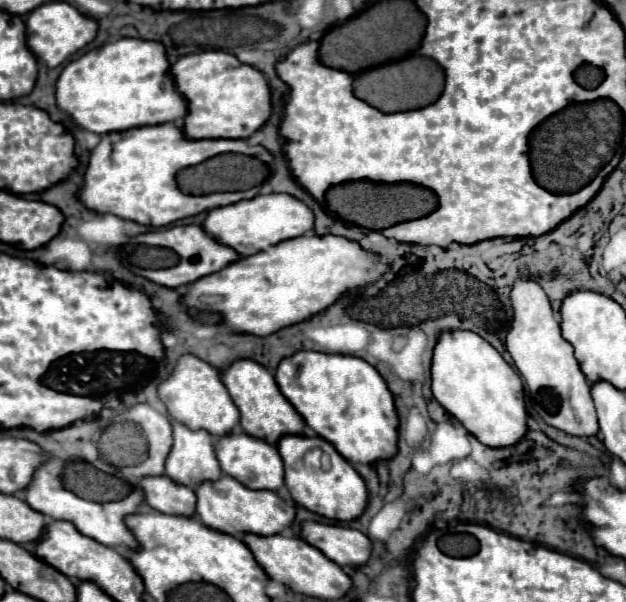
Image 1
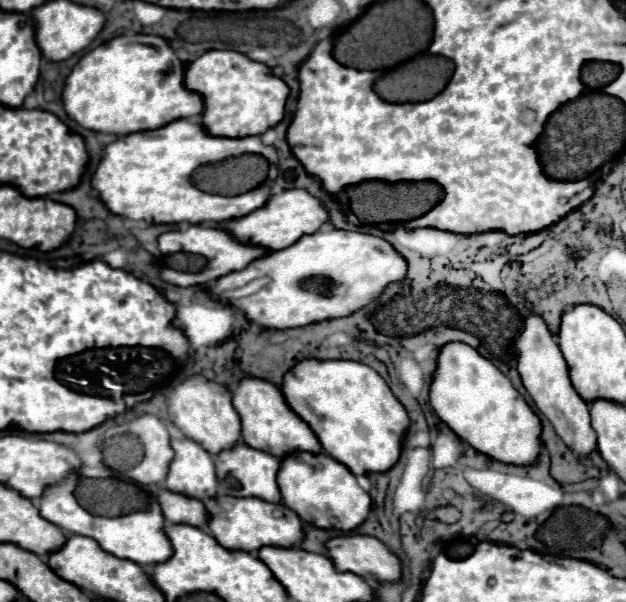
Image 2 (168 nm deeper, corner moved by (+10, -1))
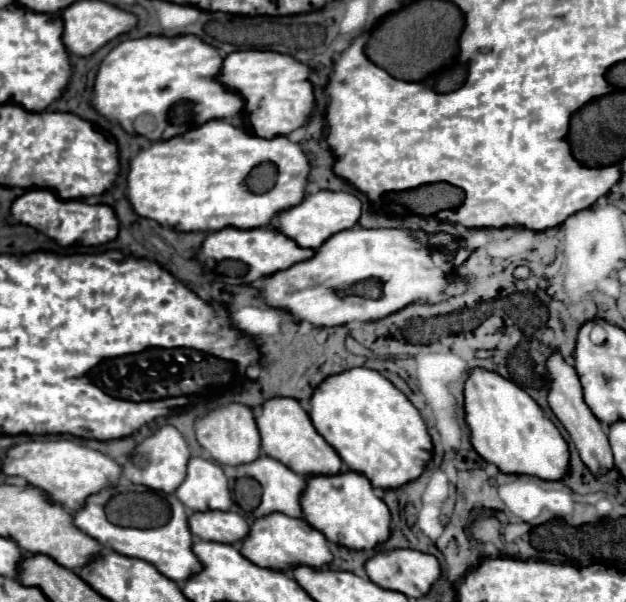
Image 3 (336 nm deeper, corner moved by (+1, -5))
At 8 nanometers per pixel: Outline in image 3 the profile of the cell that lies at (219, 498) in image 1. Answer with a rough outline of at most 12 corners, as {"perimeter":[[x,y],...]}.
{"perimeter":[[279,512],[251,524],[241,554],[289,572],[333,560],[327,538]]}

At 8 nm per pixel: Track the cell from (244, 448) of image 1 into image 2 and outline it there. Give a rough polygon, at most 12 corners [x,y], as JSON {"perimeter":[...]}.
{"perimeter":[[236,442],[216,454],[218,480],[234,476],[238,496],[280,502],[280,460]]}

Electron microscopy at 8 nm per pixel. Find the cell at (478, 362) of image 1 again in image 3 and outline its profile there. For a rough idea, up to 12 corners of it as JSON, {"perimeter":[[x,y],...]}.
{"perimeter":[[465,384],[473,448],[501,472],[561,480],[569,446],[517,384]]}

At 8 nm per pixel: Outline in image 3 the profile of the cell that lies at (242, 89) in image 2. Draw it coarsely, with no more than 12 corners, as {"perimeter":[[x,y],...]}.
{"perimeter":[[237,50],[219,80],[261,138],[309,122],[309,64]]}

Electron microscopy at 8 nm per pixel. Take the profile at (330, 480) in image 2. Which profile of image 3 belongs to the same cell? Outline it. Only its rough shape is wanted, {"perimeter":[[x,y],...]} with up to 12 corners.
{"perimeter":[[357,472],[311,476],[305,520],[329,542],[373,550],[387,504]]}

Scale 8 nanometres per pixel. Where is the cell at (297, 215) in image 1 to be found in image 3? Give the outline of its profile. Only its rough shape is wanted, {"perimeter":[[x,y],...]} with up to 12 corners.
{"perimeter":[[319,190],[275,220],[303,248],[353,228],[361,200]]}

